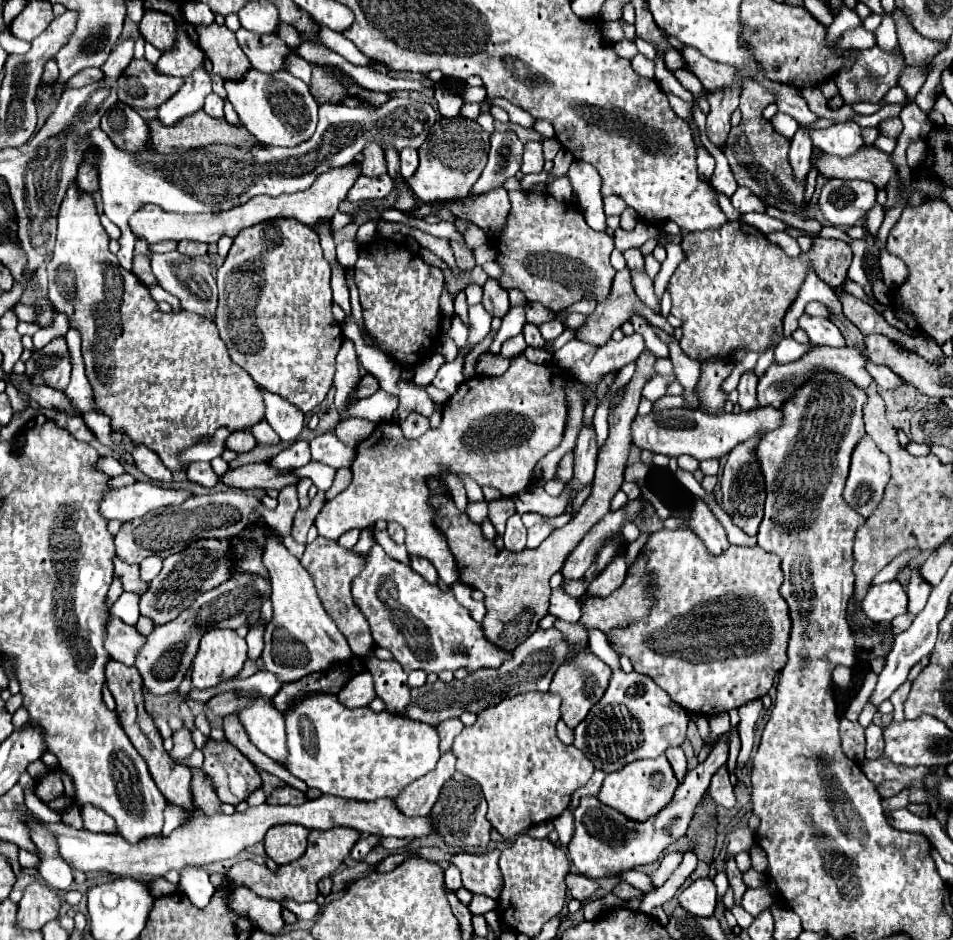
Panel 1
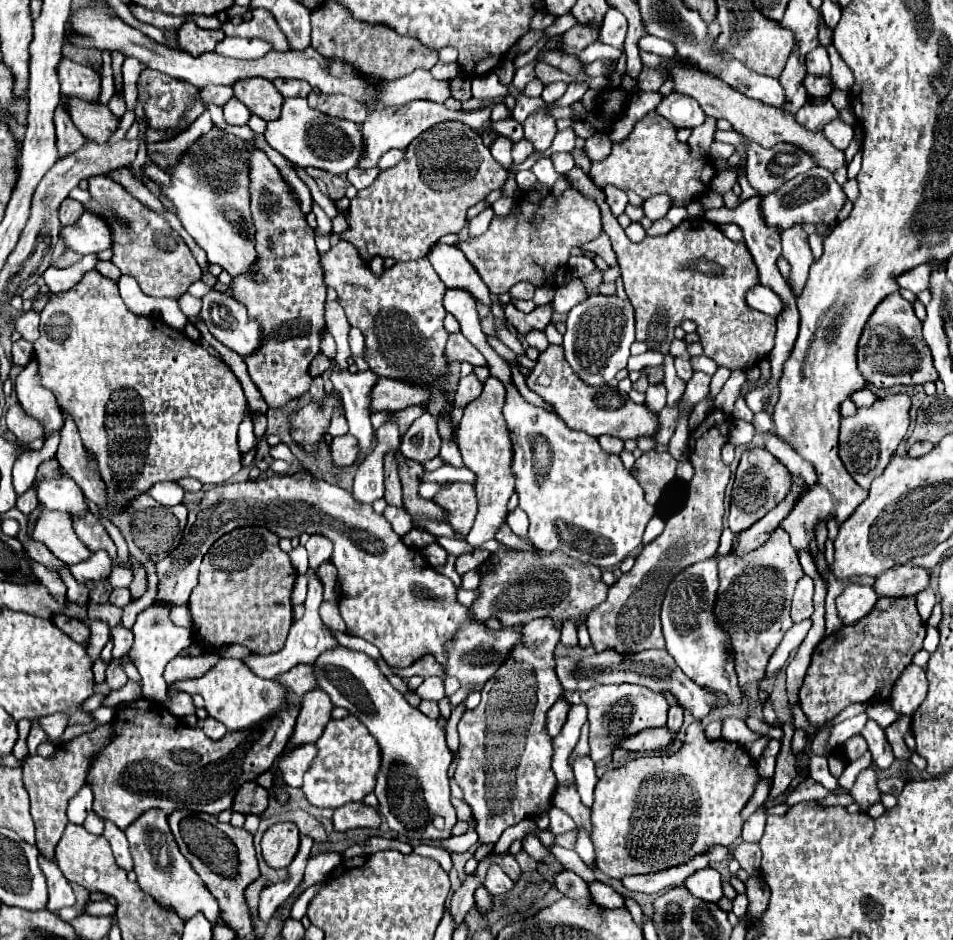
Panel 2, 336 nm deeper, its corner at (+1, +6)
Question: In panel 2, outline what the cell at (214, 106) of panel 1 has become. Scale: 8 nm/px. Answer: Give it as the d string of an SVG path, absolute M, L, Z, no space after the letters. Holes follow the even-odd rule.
M231 98L225 106L223 106L223 116L227 124L235 124L235 126L243 126L247 124L251 112L247 110L245 104L241 104L237 98Z

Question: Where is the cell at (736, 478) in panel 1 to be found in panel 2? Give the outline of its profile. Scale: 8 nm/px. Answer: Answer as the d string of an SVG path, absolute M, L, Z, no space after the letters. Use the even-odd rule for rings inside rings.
M751 448L741 454L737 472L735 472L735 484L731 494L731 514L729 514L729 528L733 532L743 532L751 528L765 512L775 508L787 494L789 494L789 470L781 464L779 458L775 458L765 448Z

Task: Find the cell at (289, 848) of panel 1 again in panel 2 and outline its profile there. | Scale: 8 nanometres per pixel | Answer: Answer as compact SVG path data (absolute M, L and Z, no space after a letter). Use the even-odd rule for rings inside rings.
M293 822L271 826L261 840L263 860L271 868L287 868L299 850L299 828Z

